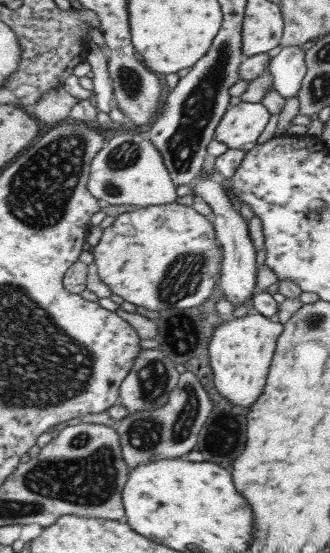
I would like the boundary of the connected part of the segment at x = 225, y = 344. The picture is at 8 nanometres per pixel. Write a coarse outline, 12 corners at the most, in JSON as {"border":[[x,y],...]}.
{"border":[[253,311],[215,327],[219,395],[245,411],[262,393],[283,324]]}

